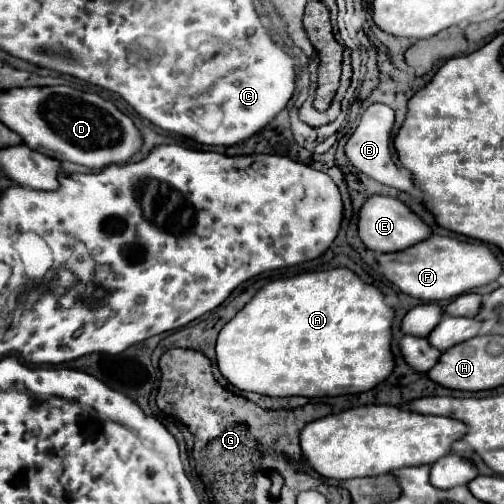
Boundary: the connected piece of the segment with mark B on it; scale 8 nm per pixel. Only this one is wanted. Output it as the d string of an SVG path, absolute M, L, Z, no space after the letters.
M382 103L370 105L364 111L364 115L362 115L358 127L356 127L356 131L350 135L344 151L346 151L348 161L358 171L362 171L364 175L376 179L382 185L388 185L388 187L394 187L394 189L400 189L400 191L408 193L408 191L412 191L414 183L412 183L410 177L406 177L406 175L402 175L398 171L398 167L394 165L392 155L390 155L390 131L392 131L392 125L394 125L394 111L388 105L382 105Z

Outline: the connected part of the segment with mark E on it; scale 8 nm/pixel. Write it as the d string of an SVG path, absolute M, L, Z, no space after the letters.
M372 195L364 201L360 207L358 215L358 235L362 243L372 249L376 255L378 253L392 253L392 251L402 251L406 247L412 247L412 243L420 243L420 239L426 239L430 235L430 227L422 223L402 201L384 197L384 195Z

